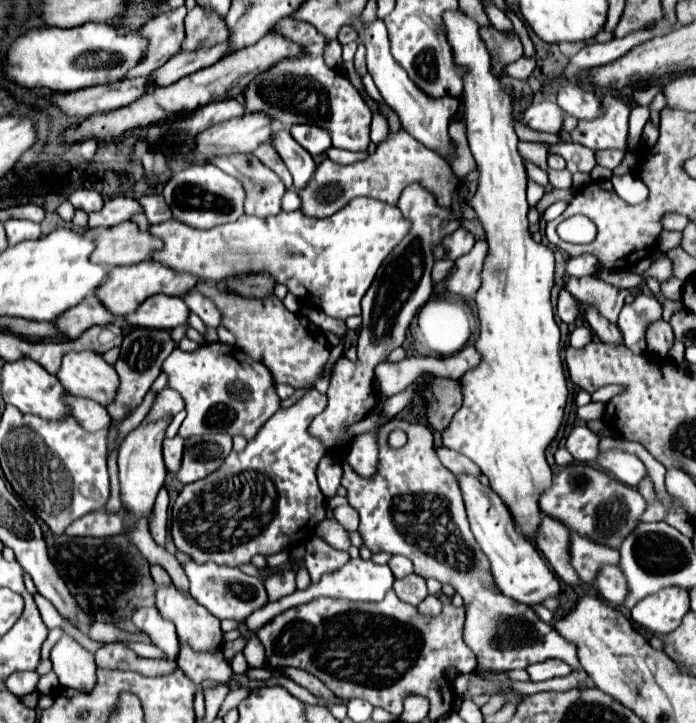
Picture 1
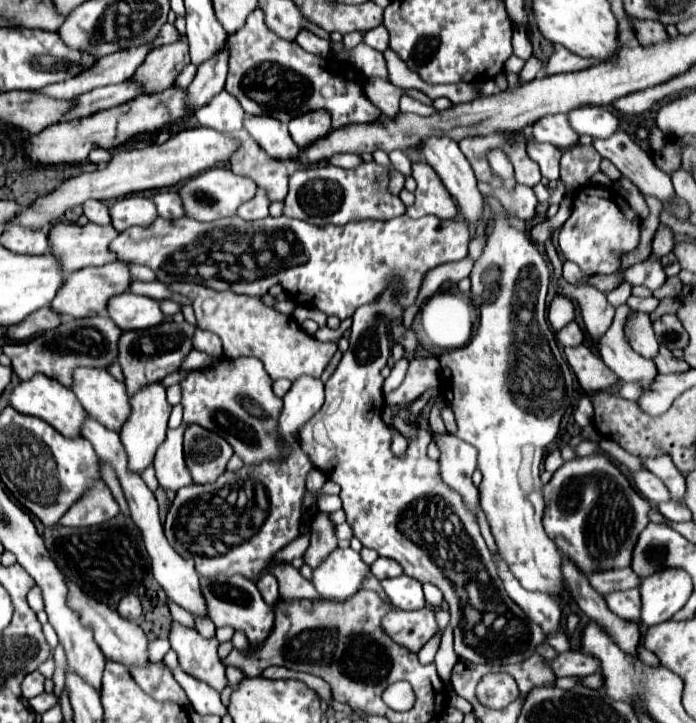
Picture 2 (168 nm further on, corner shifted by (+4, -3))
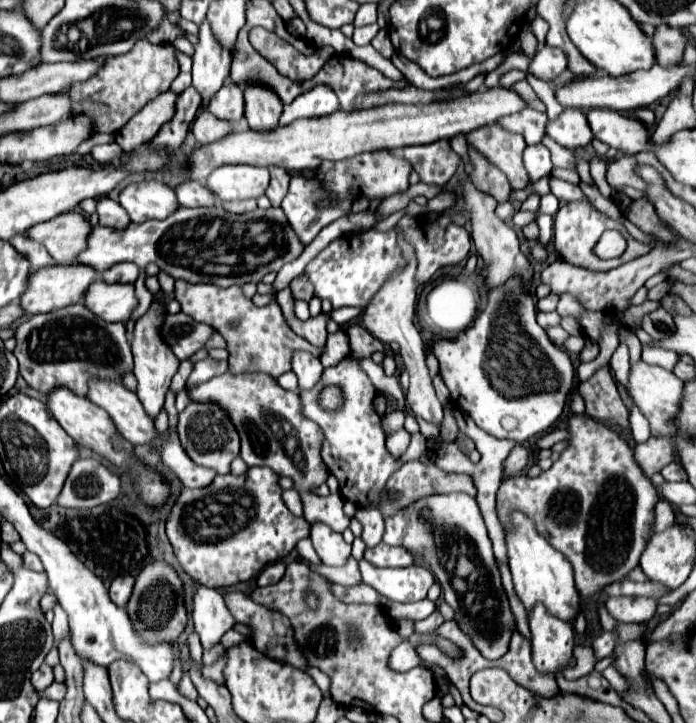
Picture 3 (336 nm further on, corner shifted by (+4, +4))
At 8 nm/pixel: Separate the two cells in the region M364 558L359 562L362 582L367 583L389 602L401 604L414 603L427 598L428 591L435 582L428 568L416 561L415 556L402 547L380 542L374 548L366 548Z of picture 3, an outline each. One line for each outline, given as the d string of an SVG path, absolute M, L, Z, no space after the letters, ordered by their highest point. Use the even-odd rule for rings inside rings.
M380 542L374 548L366 548L364 559L374 566L384 568L404 568L416 562L415 556L402 547Z
M362 559L359 562L362 582L367 583L389 602L414 603L427 598L435 582L434 575L418 561L404 568L384 568Z

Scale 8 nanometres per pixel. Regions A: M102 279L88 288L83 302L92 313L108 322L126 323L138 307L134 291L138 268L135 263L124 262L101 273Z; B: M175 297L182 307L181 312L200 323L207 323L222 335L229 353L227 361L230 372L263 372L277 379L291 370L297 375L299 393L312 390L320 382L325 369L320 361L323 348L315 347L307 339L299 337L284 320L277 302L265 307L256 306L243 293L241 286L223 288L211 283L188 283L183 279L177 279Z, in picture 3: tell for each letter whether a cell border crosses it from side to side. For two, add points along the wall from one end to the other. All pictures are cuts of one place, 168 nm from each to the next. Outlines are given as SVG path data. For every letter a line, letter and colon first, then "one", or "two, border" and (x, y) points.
A: two, border (102, 280), (110, 283), (118, 281), (132, 284)
B: two, border (319, 358), (314, 357), (308, 351), (297, 350), (291, 357), (291, 370)

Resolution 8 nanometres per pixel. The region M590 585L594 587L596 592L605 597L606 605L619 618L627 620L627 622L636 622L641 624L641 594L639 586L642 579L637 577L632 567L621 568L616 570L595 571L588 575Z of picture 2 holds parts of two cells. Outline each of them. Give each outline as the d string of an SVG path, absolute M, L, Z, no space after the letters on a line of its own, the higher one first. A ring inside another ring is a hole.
M632 567L616 570L595 571L588 575L590 585L596 592L606 597L613 591L624 591L631 588L639 588L642 579L637 577Z
M639 588L613 591L605 597L606 605L619 618L641 624L641 594Z

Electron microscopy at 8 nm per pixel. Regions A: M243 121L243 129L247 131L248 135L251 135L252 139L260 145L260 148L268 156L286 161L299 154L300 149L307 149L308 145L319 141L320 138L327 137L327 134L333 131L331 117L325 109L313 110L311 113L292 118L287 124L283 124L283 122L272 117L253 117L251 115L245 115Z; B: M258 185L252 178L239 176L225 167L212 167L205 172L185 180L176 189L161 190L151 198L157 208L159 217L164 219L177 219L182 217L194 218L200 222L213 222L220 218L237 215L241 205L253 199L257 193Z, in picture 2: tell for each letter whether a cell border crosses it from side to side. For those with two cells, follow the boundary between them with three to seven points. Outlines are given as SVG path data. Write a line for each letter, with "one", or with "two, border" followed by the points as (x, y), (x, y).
A: two, border (287, 124), (291, 139), (300, 148)
B: two, border (176, 189), (183, 205), (185, 216)

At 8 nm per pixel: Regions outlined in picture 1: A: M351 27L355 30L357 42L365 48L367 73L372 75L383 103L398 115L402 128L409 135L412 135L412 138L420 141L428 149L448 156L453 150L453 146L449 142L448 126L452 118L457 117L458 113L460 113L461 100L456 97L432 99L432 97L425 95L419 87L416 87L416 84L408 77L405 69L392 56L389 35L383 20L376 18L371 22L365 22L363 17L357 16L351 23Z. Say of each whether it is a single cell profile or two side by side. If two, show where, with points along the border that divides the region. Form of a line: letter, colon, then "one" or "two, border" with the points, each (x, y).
A: one

